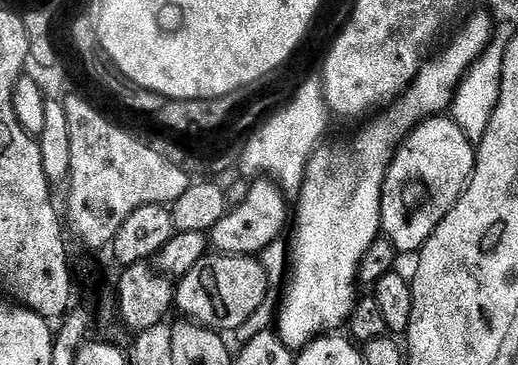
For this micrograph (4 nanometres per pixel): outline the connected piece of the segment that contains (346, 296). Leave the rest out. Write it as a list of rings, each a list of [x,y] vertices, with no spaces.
[[[473,17],[473,27],[463,27],[460,30],[461,37],[445,52],[442,53],[438,59],[433,59],[428,63],[428,61],[422,62],[417,69],[417,75],[414,76],[412,83],[409,84],[403,91],[396,96],[395,101],[390,102],[385,112],[382,113],[378,119],[373,119],[357,136],[354,137],[350,143],[333,143],[328,147],[328,145],[322,145],[314,151],[313,156],[309,158],[309,164],[305,170],[305,179],[302,180],[299,190],[296,192],[297,195],[297,220],[292,220],[291,223],[291,235],[293,231],[293,272],[289,275],[289,288],[285,291],[285,300],[281,303],[281,316],[276,316],[275,319],[275,331],[277,335],[280,336],[280,340],[286,344],[290,349],[304,349],[313,342],[314,339],[318,337],[328,336],[336,327],[344,328],[349,322],[349,314],[353,311],[353,304],[358,298],[359,292],[357,292],[357,287],[359,288],[358,271],[360,269],[360,262],[363,261],[363,255],[367,253],[367,249],[371,248],[372,243],[379,236],[381,231],[381,187],[385,184],[385,178],[389,172],[389,167],[393,163],[393,158],[397,156],[397,150],[404,143],[405,139],[409,135],[410,131],[421,123],[425,119],[432,119],[434,117],[440,116],[441,111],[450,106],[453,101],[453,95],[457,92],[457,87],[461,84],[461,80],[465,78],[465,74],[469,72],[469,68],[472,67],[474,61],[480,57],[481,52],[484,51],[485,47],[488,45],[491,38],[491,23],[483,19],[483,17]]]

